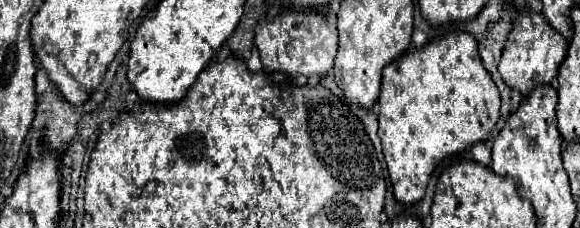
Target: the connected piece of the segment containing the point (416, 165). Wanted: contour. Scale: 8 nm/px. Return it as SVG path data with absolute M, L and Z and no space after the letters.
M447 33L447 35L441 35L439 39L435 41L429 41L425 43L423 47L415 49L415 47L409 47L401 57L397 57L393 63L389 63L385 69L383 69L383 83L381 83L381 95L379 95L379 139L383 143L383 155L385 155L385 161L387 161L387 169L389 169L389 177L391 177L391 183L393 183L393 193L395 193L395 199L399 203L415 203L419 201L423 195L425 195L425 189L427 189L427 183L429 183L429 177L431 173L435 171L437 163L441 163L445 157L453 155L453 153L461 153L465 149L471 149L475 143L479 141L485 141L487 135L491 133L491 129L495 127L497 119L499 119L499 105L501 105L501 99L499 99L499 89L497 85L493 83L489 71L483 67L483 61L479 57L479 47L477 47L477 39L469 33Z

